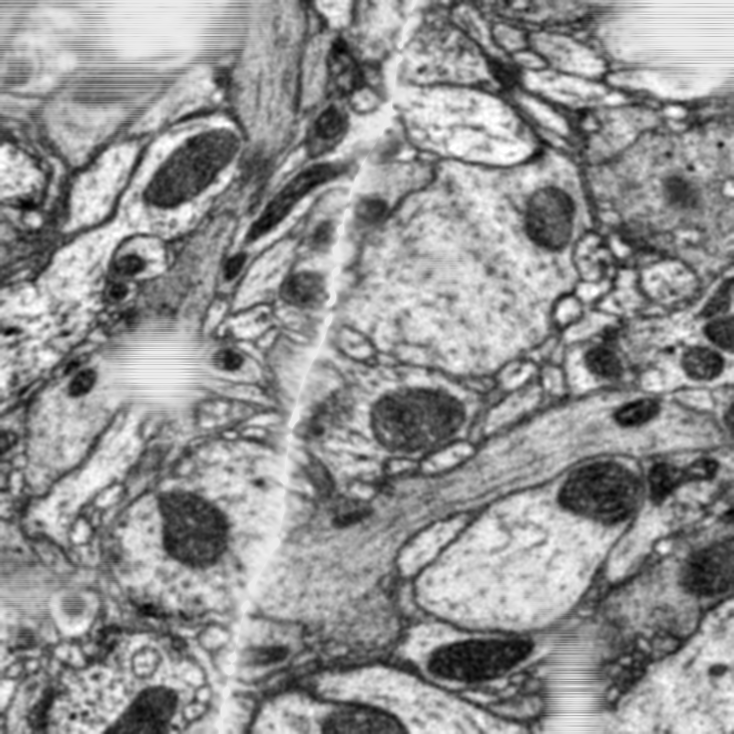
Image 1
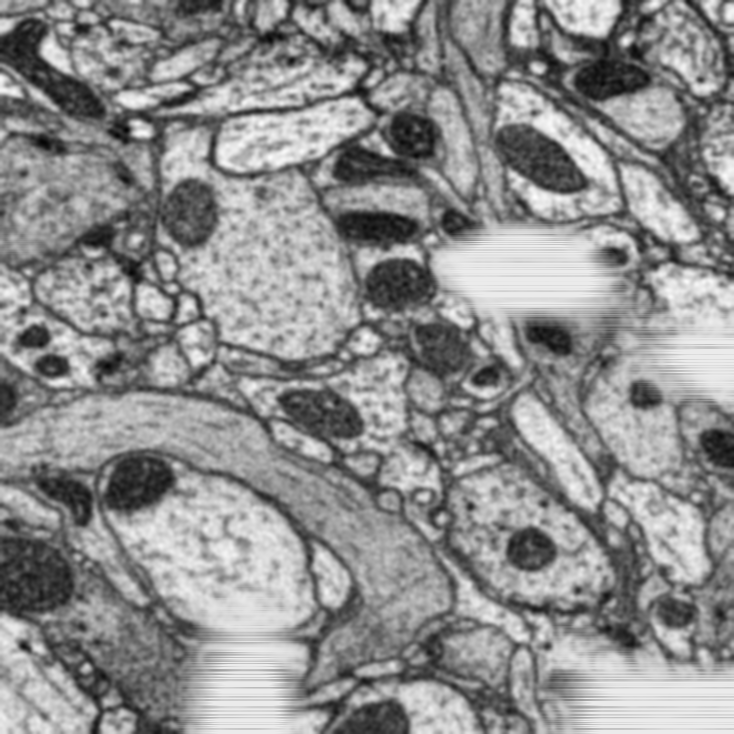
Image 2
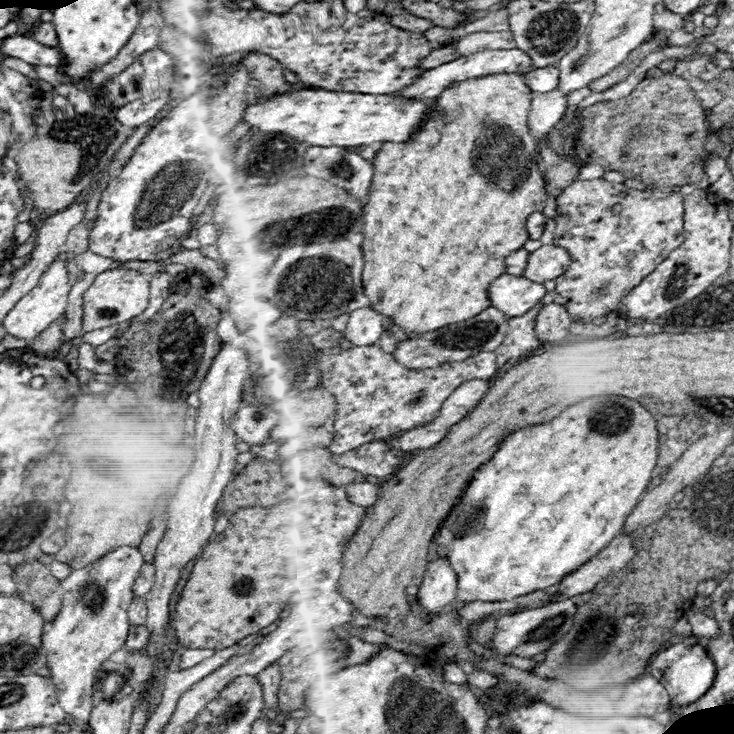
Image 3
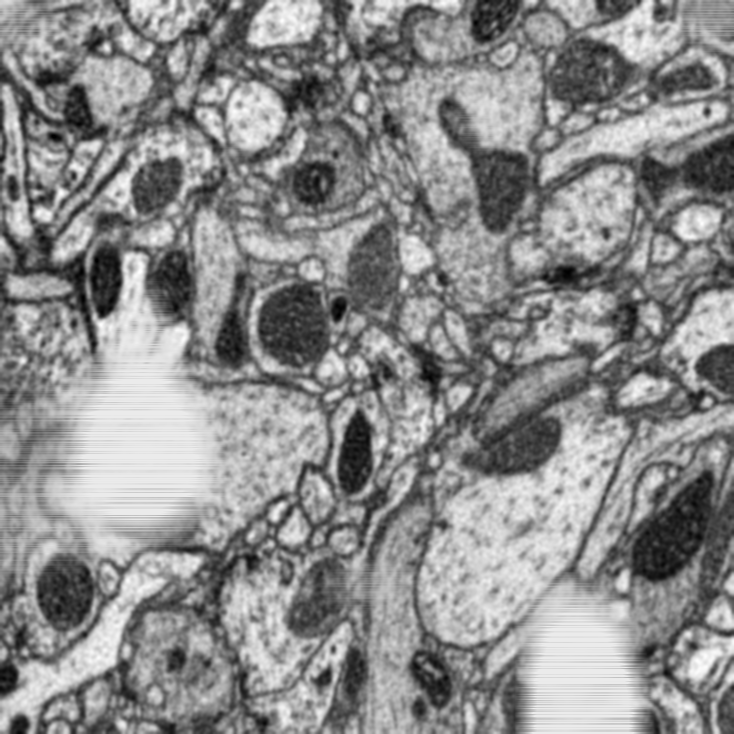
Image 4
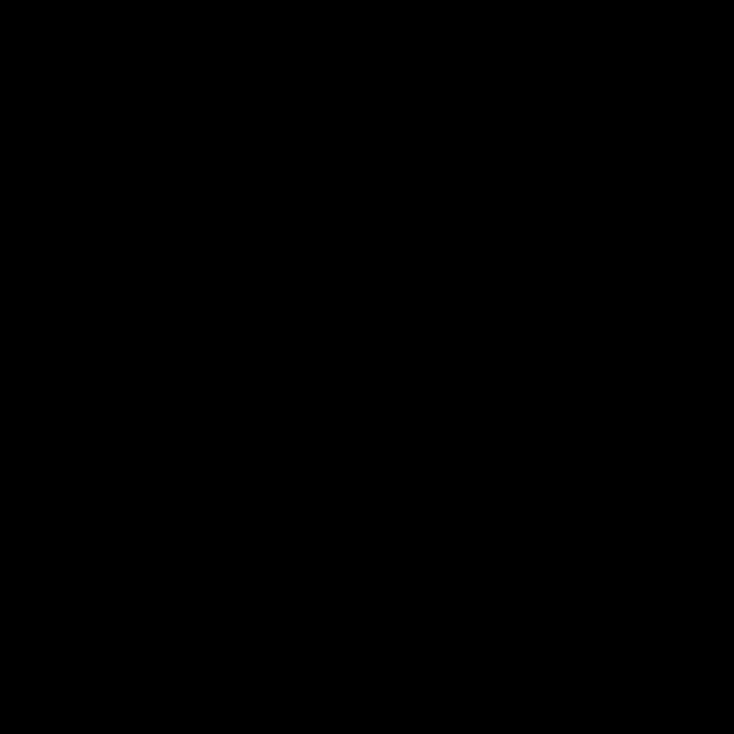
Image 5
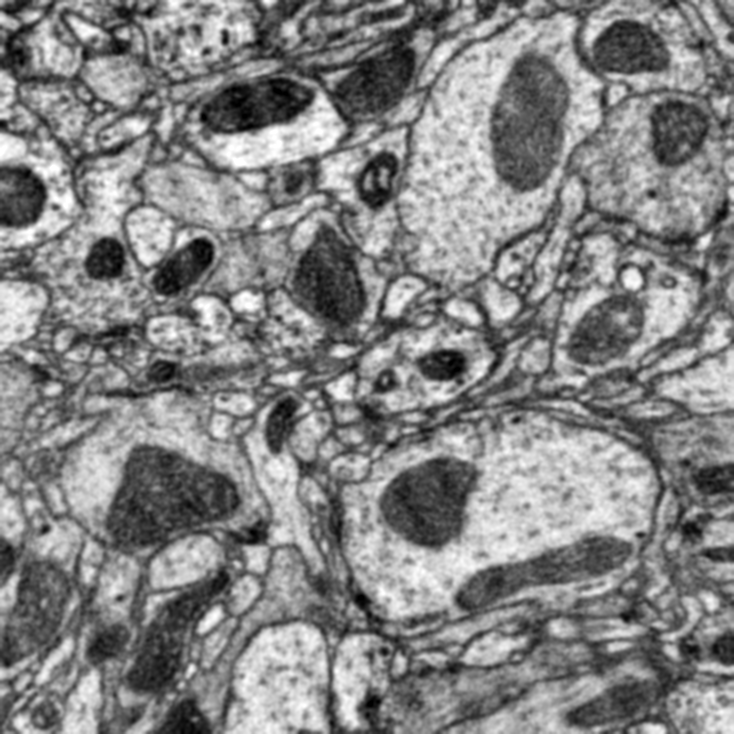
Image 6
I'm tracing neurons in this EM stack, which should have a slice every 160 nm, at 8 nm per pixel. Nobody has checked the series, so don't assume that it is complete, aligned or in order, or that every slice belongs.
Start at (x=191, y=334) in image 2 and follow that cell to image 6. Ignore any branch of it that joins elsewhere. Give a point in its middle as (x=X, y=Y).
(x=467, y=312)

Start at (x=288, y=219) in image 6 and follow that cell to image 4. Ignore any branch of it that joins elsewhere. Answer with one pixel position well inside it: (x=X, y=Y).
(x=174, y=340)

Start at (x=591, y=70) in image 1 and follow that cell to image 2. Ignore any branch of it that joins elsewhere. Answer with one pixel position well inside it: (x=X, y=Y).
(x=182, y=61)

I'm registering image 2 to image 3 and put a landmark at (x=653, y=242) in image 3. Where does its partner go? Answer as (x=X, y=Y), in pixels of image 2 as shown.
(x=61, y=305)

